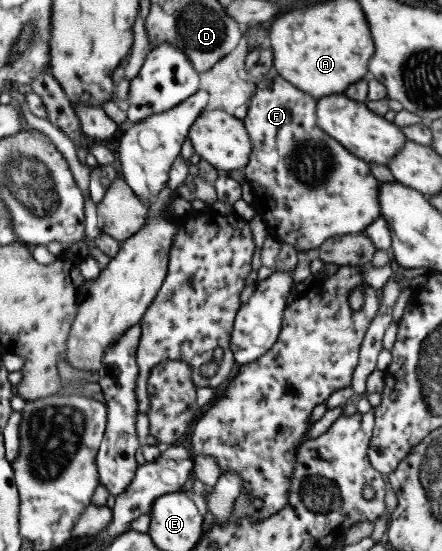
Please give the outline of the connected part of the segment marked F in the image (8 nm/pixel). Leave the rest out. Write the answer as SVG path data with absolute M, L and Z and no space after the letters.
M273 74L272 78L258 79L254 92L247 115L242 119L252 143L244 177L253 191L250 205L265 222L270 235L277 237L282 245L290 245L298 252L317 252L327 239L363 233L367 226L381 216L380 182L372 175L370 165L347 151L318 126L316 98L277 74Z

